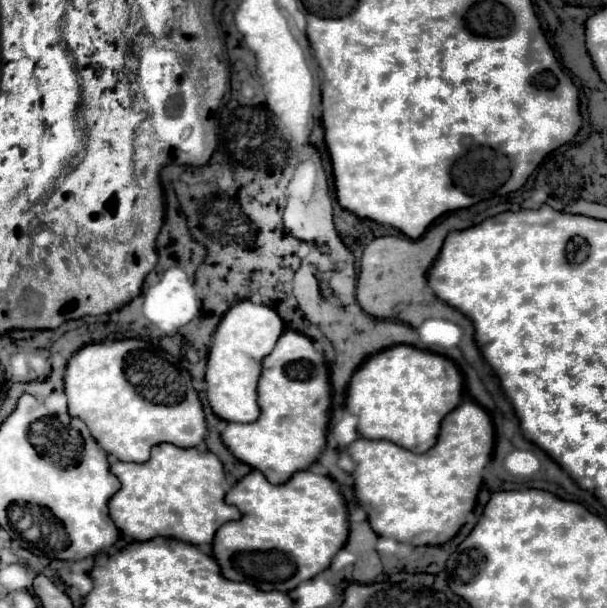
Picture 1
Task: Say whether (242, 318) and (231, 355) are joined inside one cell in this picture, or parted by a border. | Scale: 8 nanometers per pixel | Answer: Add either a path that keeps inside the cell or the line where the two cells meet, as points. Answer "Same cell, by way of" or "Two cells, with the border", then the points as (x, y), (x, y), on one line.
Same cell, by way of (235, 342)

